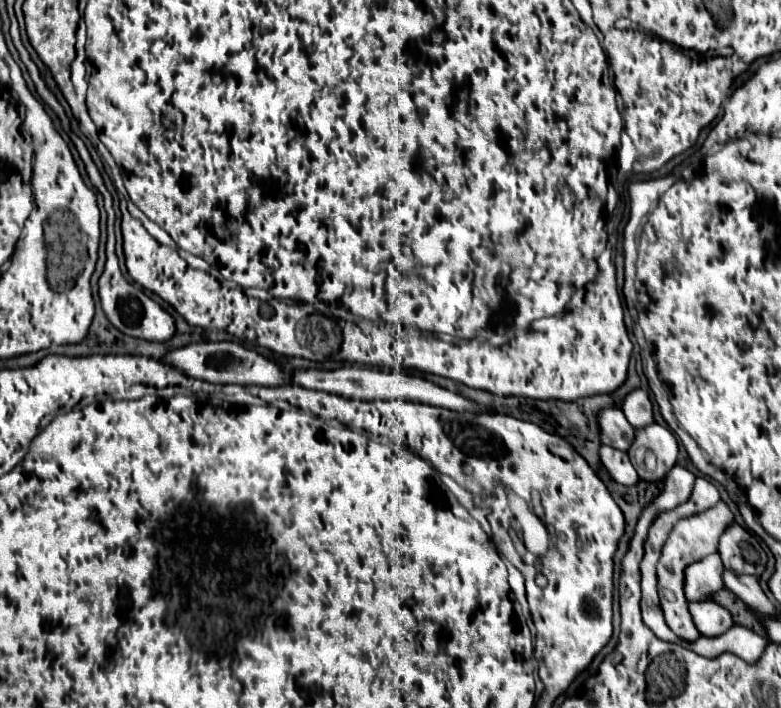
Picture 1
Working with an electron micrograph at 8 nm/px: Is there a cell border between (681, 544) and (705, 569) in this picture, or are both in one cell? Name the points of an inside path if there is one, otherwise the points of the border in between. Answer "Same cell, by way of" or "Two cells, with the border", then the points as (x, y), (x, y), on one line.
Two cells, with the border (690, 602), (684, 590), (685, 569), (688, 568), (689, 565), (692, 565), (697, 561), (701, 561), (701, 559), (704, 559), (709, 555), (718, 553)

